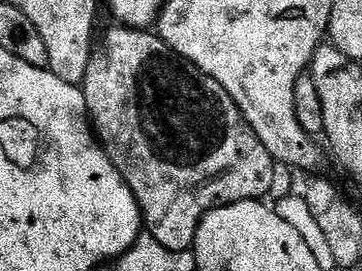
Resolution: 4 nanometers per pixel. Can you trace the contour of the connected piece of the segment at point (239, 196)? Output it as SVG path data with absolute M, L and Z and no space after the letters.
M123 24L117 25L117 27L117 30L112 30L105 36L104 51L101 54L99 51L93 57L88 75L84 77L82 89L84 99L88 102L88 113L101 143L110 151L112 161L120 167L120 173L124 175L128 186L136 193L136 198L140 201L142 222L147 233L155 242L162 244L168 250L188 252L195 247L200 225L210 211L217 210L220 206L233 206L236 202L267 199L267 194L276 186L278 163L266 148L266 144L262 144L262 140L252 129L251 124L244 119L244 113L241 112L240 105L237 104L235 98L230 92L226 92L226 88L222 88L222 84L218 84L218 80L214 80L214 76L202 72L202 68L198 68L193 62L183 58L169 42L165 42L160 37L159 33L149 32L144 28L129 28Z

